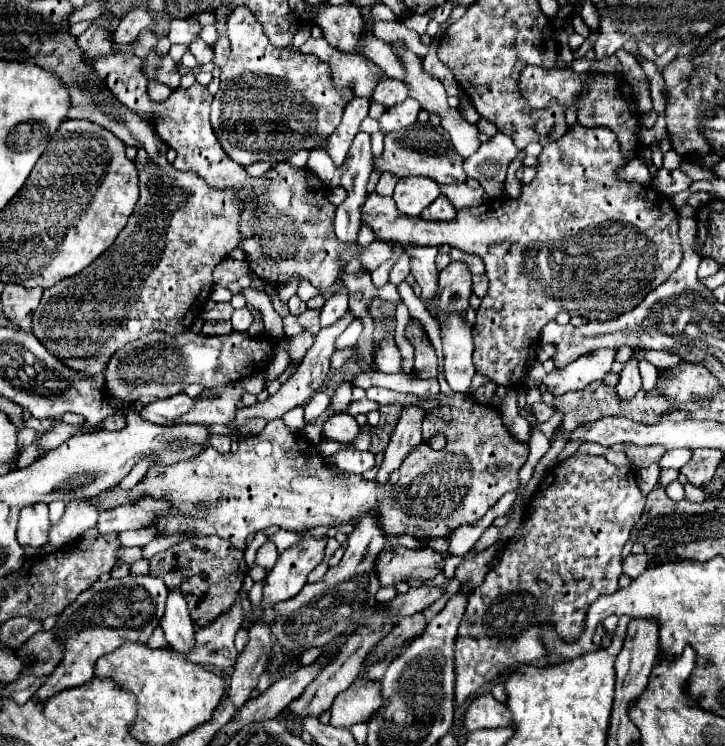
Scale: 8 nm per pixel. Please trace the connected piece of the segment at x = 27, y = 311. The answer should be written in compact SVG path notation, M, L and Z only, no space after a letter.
M5 284L3 290L3 314L9 322L13 322L15 326L19 326L23 332L31 334L31 320L33 320L33 312L37 310L39 302L41 302L43 290L41 288L33 288L33 290L25 290L23 286L15 286L15 284Z

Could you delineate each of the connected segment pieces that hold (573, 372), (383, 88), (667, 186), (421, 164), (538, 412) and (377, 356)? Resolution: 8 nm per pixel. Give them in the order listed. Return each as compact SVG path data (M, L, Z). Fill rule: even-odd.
M601 348L583 354L575 362L567 364L561 370L553 370L545 376L543 384L553 394L565 394L569 390L583 390L587 384L603 380L615 362L615 348Z
M391 78L381 80L373 92L373 100L385 106L395 106L405 98L407 98L407 86L401 80L391 80Z
M679 168L677 170L657 170L657 176L653 178L653 186L657 190L661 190L663 194L677 194L677 192L683 192L687 190L689 186L693 184L693 180L683 174Z
M389 132L385 136L385 150L383 156L375 160L375 168L381 172L393 172L399 178L427 176L433 178L437 184L463 184L467 180L467 174L463 170L463 158L453 150L453 142L423 142L415 136L405 136L401 132Z
M535 402L535 404L531 406L531 412L533 412L533 416L535 416L539 422L545 422L545 420L549 420L549 418L553 416L553 408L547 406L545 402Z
M385 338L373 354L373 368L385 374L401 374L403 372L403 356L393 338Z

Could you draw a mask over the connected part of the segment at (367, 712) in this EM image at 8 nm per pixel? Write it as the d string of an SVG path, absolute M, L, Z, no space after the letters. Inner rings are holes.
M359 680L349 690L335 696L329 712L331 722L337 728L351 728L357 722L369 722L379 710L387 706L381 696L381 684L371 680Z

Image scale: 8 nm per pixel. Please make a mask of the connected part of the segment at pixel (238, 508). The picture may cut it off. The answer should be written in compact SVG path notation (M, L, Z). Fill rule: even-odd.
M437 394L441 400L441 408L431 410L425 414L423 420L423 442L405 458L401 464L401 478L399 484L385 484L377 486L375 482L367 482L357 474L343 474L333 476L333 472L327 468L325 460L317 452L317 448L307 442L305 438L291 432L283 420L269 422L263 432L257 436L243 436L239 438L239 450L235 454L221 454L215 448L209 448L201 452L197 458L189 462L177 462L173 466L151 466L147 476L131 490L107 490L105 494L95 496L93 500L99 504L101 510L109 510L113 506L119 506L121 502L133 502L137 494L153 494L153 498L161 498L161 494L169 494L173 502L177 502L177 510L173 514L167 514L161 522L157 522L157 528L163 534L175 534L175 532L195 532L205 536L221 536L229 540L239 550L245 550L245 540L249 534L255 534L259 530L267 530L269 526L279 526L281 530L299 532L305 528L317 528L317 526L339 526L339 524L355 524L361 520L361 514L369 510L369 506L377 506L381 510L381 526L385 526L387 536L395 534L409 534L417 540L429 540L437 536L451 536L451 532L463 524L473 524L479 518L485 516L485 512L497 504L497 500L519 488L519 470L527 462L529 456L529 444L519 442L513 438L507 428L501 422L499 412L495 412L489 405L477 404L469 394L455 394L451 398ZM433 434L445 434L445 448L433 450L427 440L433 438Z

